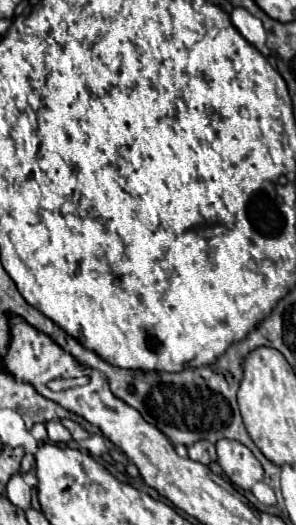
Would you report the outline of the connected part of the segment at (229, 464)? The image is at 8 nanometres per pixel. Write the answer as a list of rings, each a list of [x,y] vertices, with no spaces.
[[[222,438],[216,442],[216,452],[218,452],[218,464],[222,466],[224,474],[234,486],[250,490],[256,482],[264,478],[262,464],[242,442]]]

